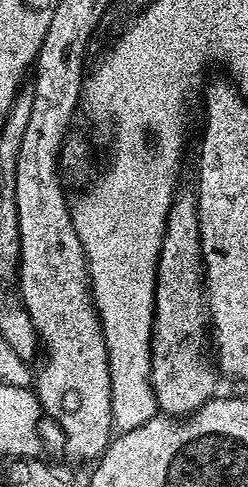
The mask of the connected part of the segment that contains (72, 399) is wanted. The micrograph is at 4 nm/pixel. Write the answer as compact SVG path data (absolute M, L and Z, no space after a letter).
M54 280L54 284L44 284L44 288L38 288L38 292L30 298L20 298L20 303L26 309L27 314L32 318L32 326L34 327L37 339L40 341L40 348L46 351L46 364L42 364L36 368L36 395L38 403L42 405L42 411L47 417L50 416L66 431L66 448L74 456L79 456L82 460L97 461L98 457L106 451L112 439L112 431L115 427L114 415L112 414L112 402L110 401L110 363L108 362L108 350L103 338L103 331L96 319L95 313L92 311L91 305L88 303L88 282L74 282L74 280Z

